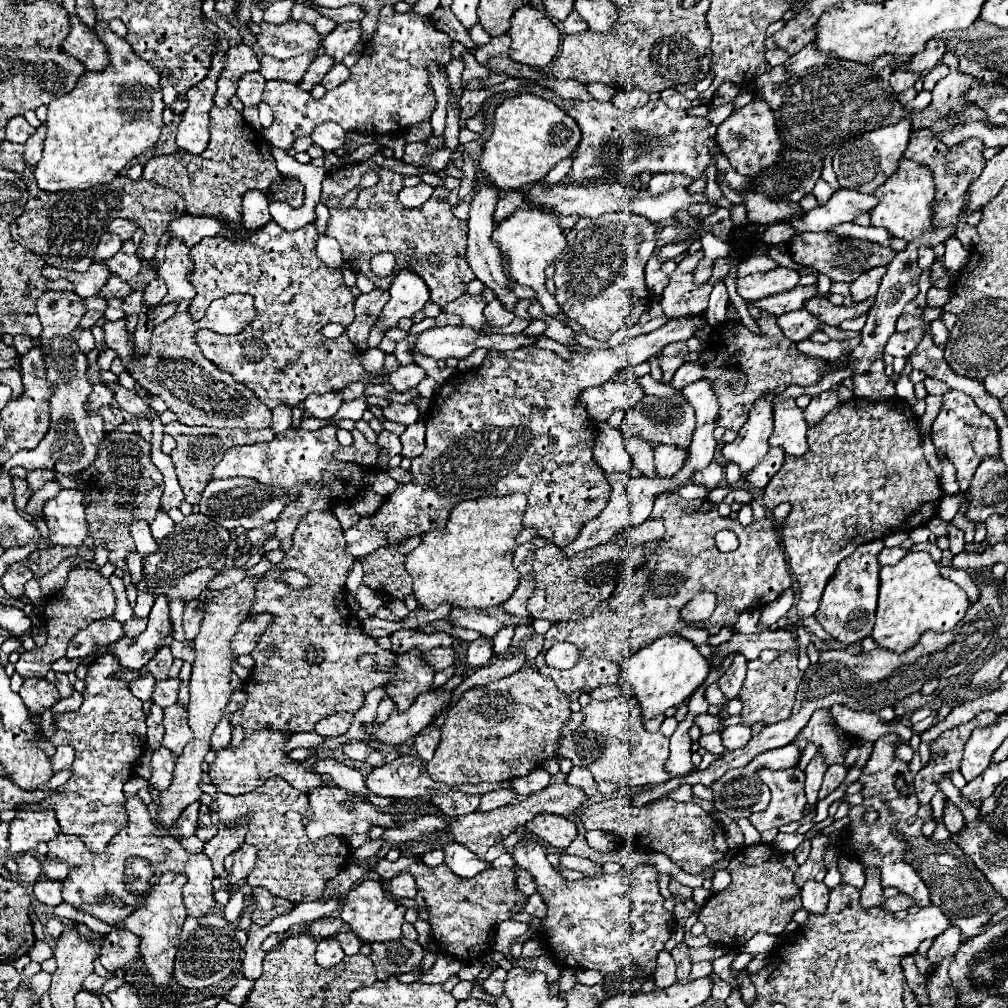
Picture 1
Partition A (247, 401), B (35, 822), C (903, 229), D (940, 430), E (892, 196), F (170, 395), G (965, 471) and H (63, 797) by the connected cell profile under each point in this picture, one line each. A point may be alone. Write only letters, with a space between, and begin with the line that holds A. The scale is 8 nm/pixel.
A F
B
C E
D G
H

